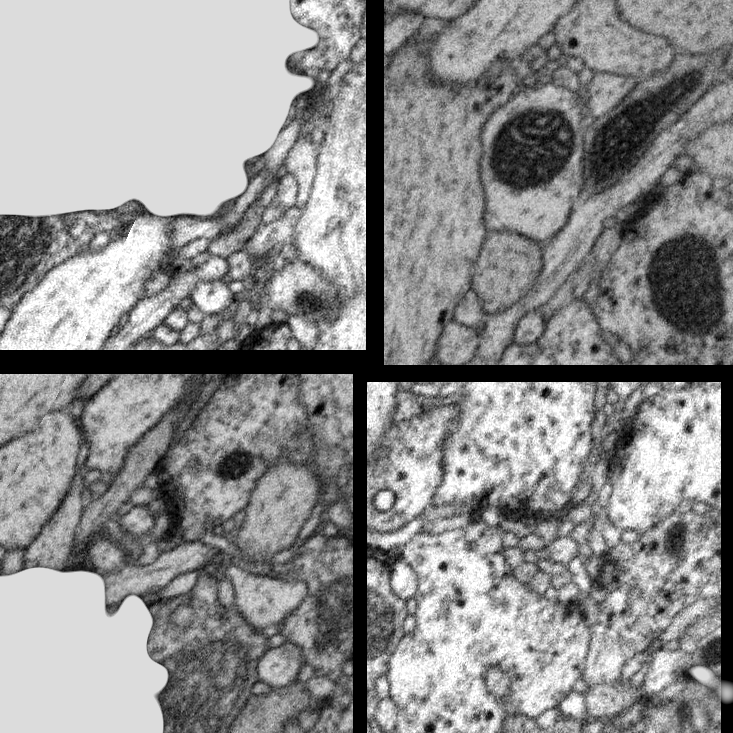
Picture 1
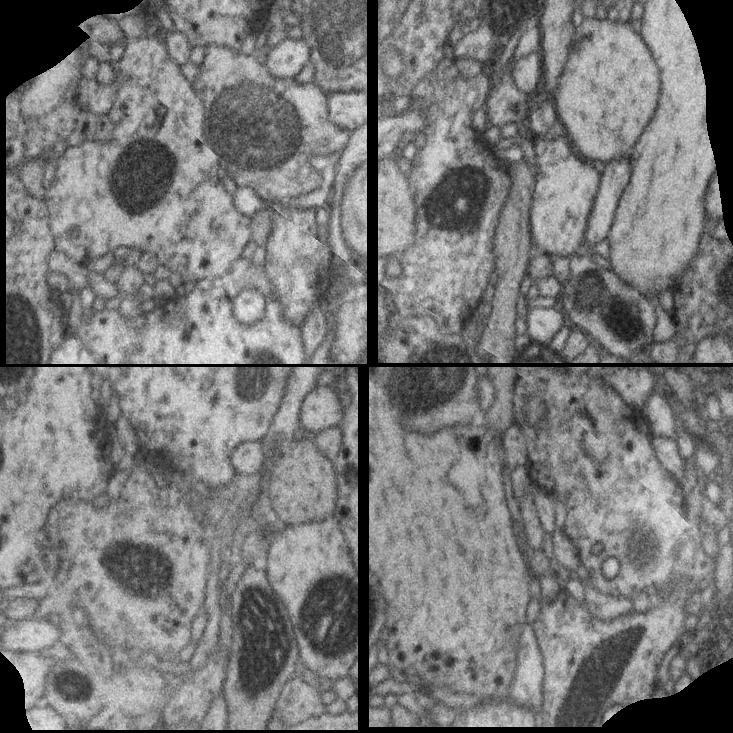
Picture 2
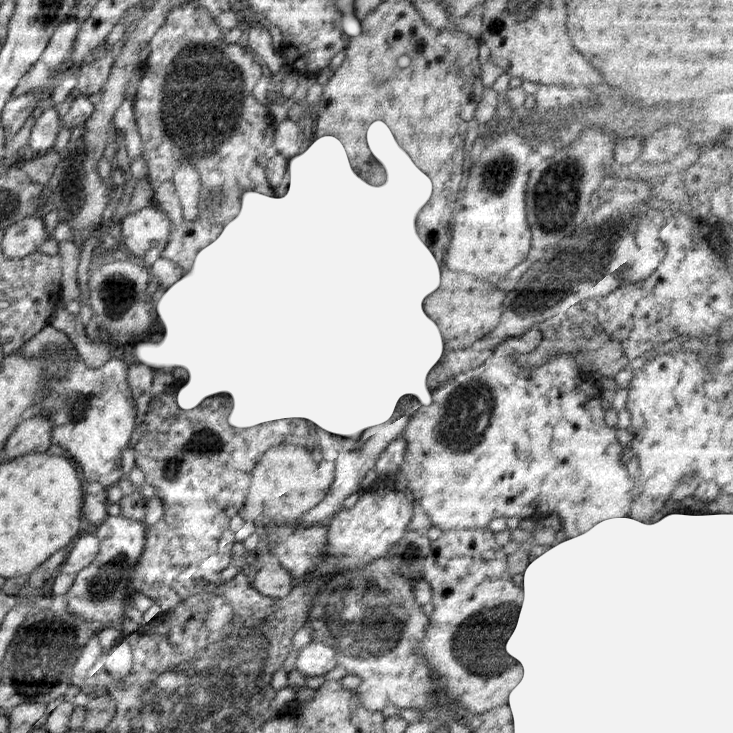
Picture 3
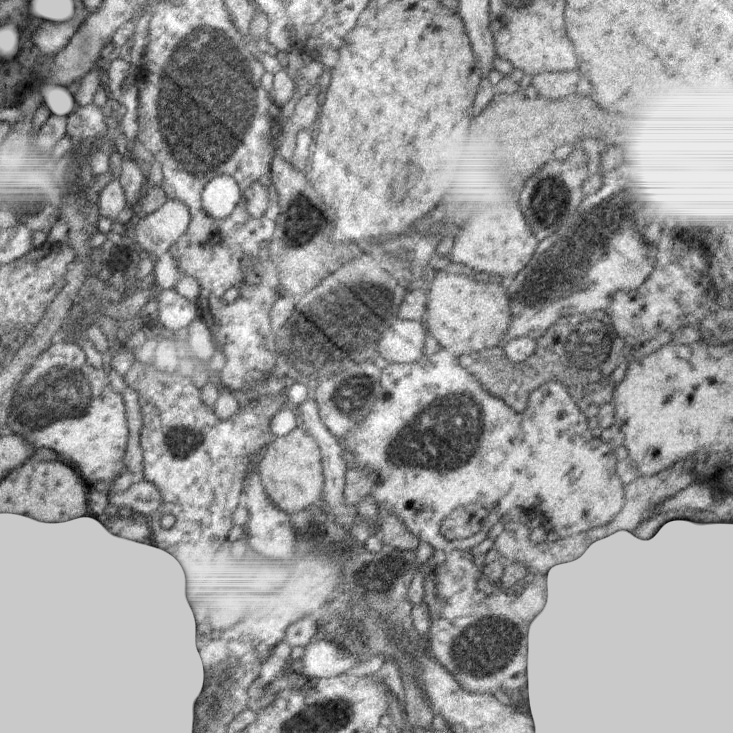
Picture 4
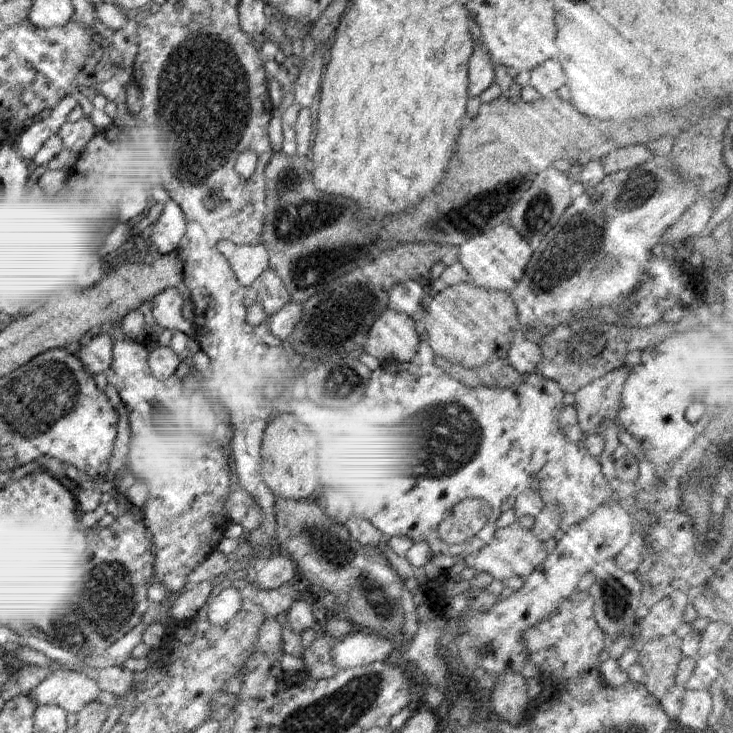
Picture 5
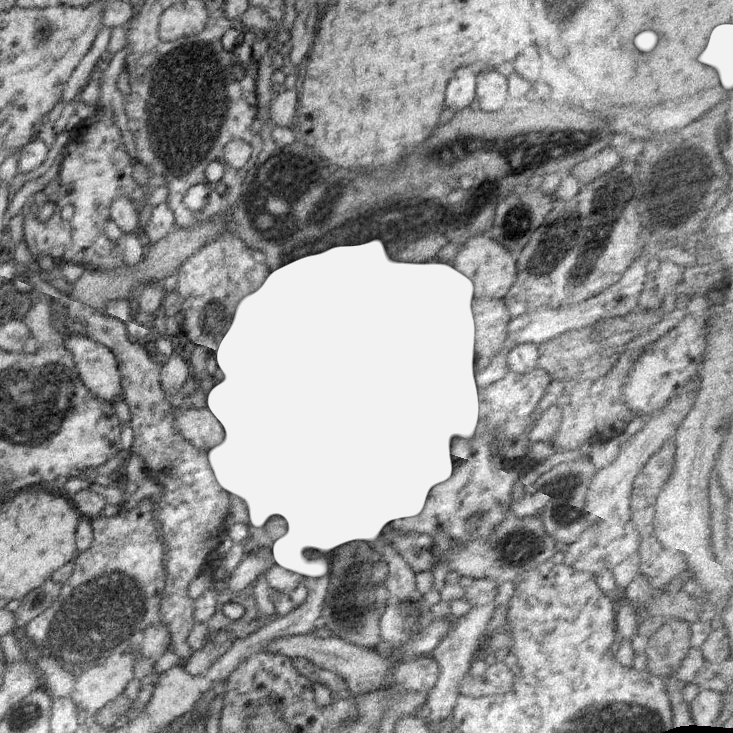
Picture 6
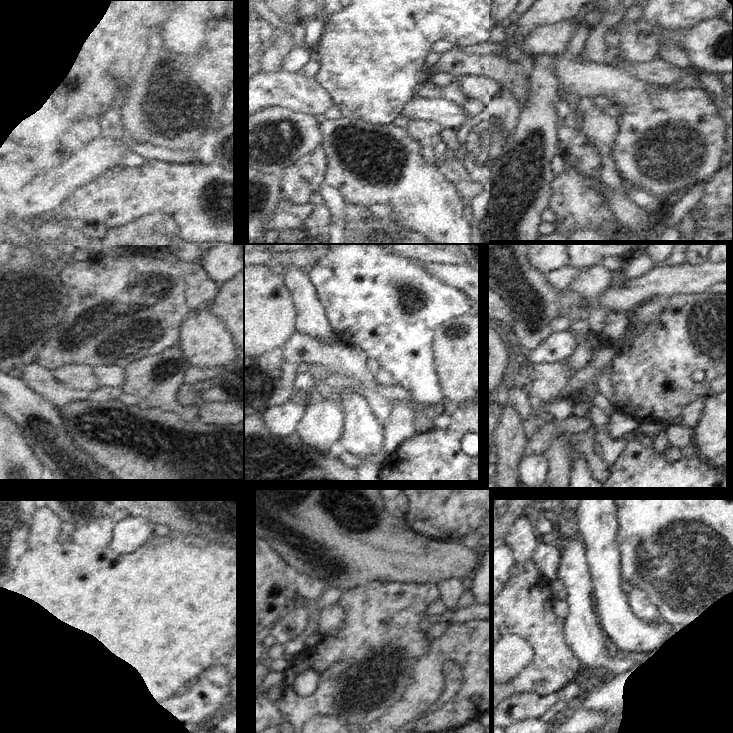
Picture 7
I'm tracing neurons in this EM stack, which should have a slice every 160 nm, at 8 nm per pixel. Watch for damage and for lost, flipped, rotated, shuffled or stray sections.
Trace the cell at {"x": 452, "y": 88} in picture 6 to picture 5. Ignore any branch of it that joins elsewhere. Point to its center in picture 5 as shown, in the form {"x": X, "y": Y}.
{"x": 481, "y": 76}

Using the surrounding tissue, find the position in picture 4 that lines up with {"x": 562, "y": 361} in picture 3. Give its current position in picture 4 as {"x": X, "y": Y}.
{"x": 554, "y": 367}

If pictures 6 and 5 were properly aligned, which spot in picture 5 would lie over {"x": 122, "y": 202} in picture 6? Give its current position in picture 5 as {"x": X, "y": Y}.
{"x": 133, "y": 206}

